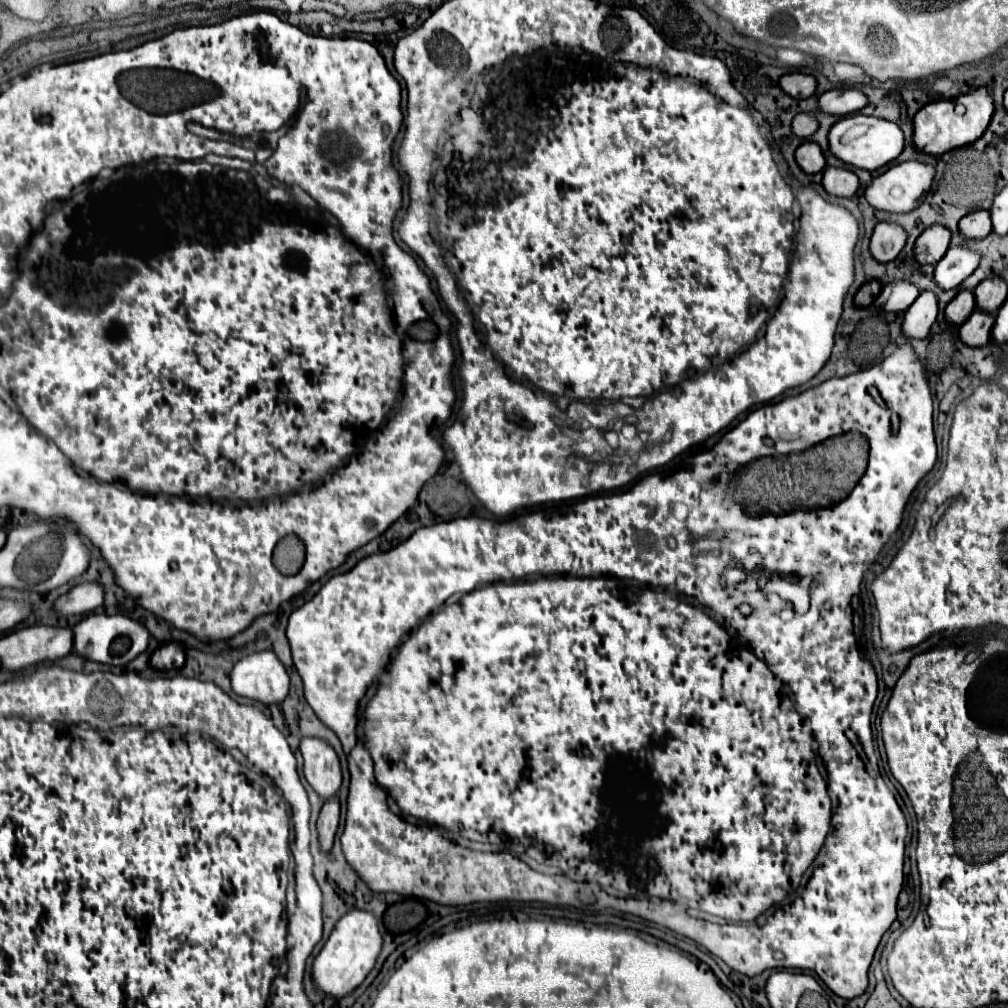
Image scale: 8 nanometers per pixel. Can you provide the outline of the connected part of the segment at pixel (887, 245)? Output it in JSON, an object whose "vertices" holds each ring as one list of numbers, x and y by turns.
{"vertices":[[883,220,875,226,869,248,871,248,871,254,875,260,891,262,903,250,905,242,907,242,907,230,897,222]]}

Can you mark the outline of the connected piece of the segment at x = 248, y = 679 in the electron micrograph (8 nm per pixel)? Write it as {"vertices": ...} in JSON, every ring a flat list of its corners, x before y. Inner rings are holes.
{"vertices":[[273,650,243,656,231,672,235,694,265,704,281,704,289,692,289,674]]}

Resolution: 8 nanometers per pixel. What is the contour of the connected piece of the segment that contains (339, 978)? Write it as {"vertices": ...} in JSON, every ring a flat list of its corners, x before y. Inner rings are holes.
{"vertices":[[349,910,333,928,329,940,325,942,323,950,313,962,313,982,317,990,341,998,349,994,353,988,357,988,365,976,375,966,375,960,383,948,383,936,379,928,379,920,373,912,367,910]]}

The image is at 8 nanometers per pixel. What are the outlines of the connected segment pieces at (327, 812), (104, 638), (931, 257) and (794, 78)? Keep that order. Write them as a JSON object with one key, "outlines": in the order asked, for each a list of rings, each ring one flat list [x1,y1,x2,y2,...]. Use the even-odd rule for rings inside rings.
{"outlines":[[[329,798,323,804,319,820,317,820,317,830,319,830,319,840,321,840,323,850,331,850,337,826,339,826,339,800]],[[89,614,85,616,81,622,77,622,73,626,73,650,81,656,87,656,89,660,95,662,103,662,103,664,111,664,111,666,123,666,127,662,131,662,135,656,139,656,141,652,147,650,149,646,149,630,145,630,145,626,141,626,141,622,127,618,123,614]],[[933,224,925,228,925,232,915,242,915,256,921,264,937,264,951,242,951,230,941,224]],[[801,72,785,74,779,80,779,84,793,98,809,98,817,90,817,80,811,74,801,74]]]}

